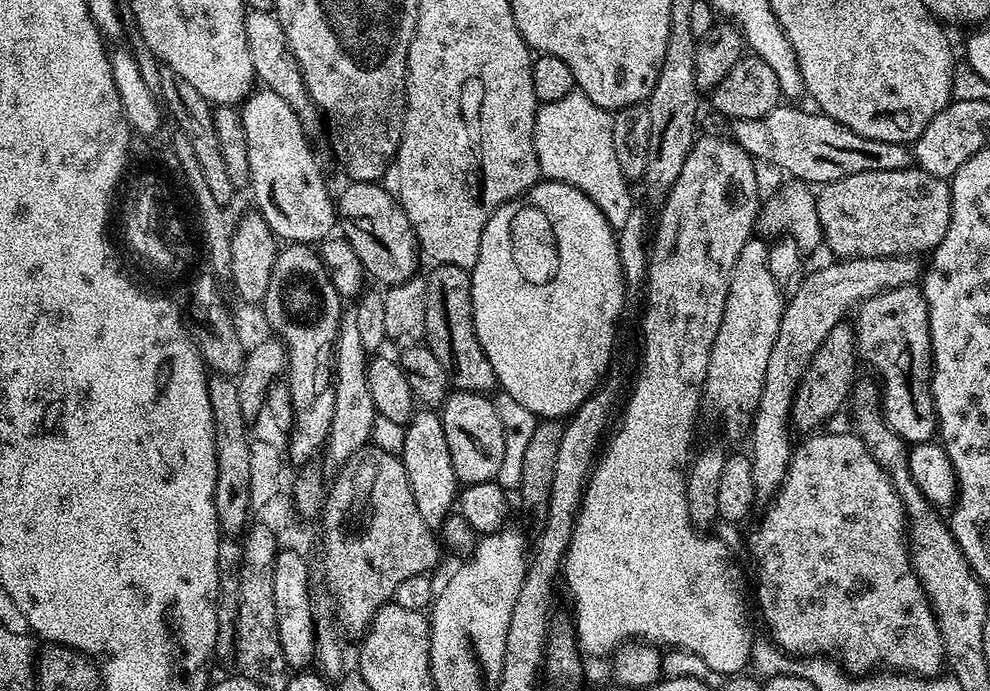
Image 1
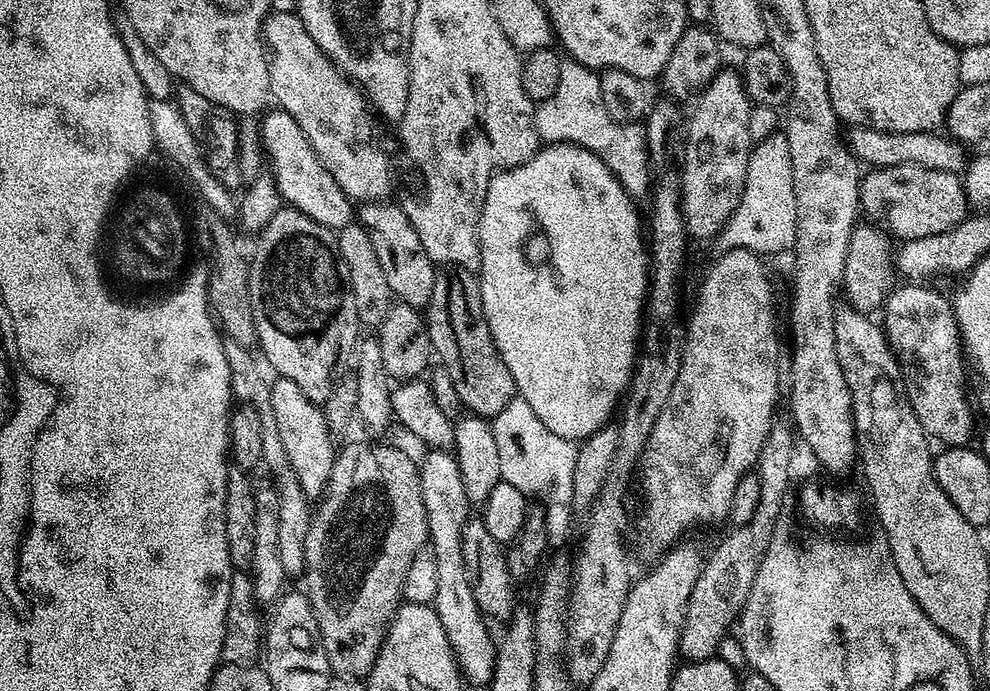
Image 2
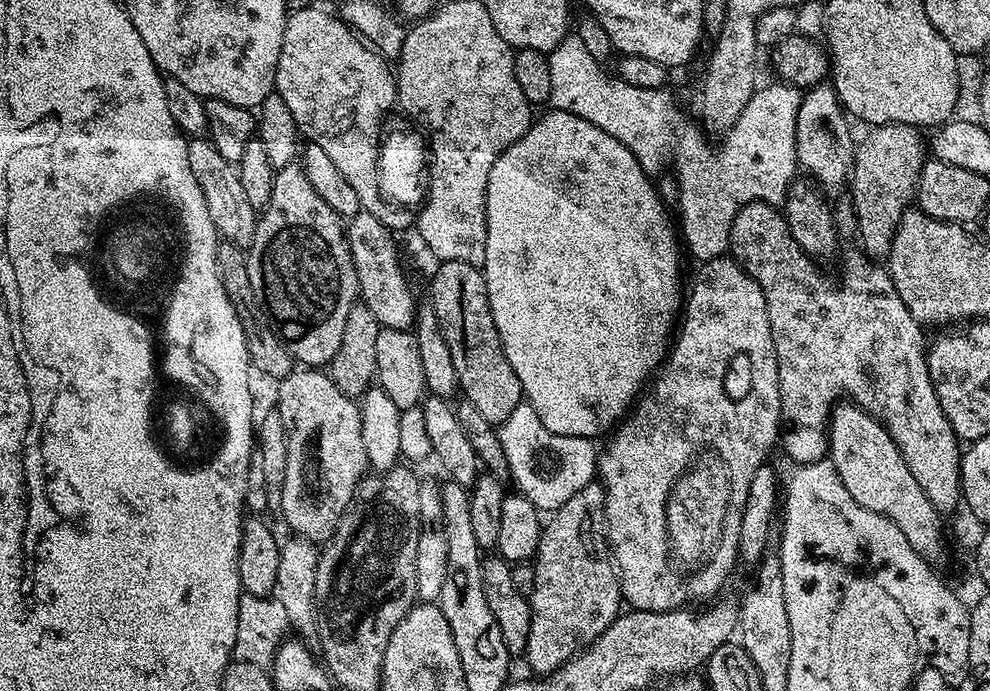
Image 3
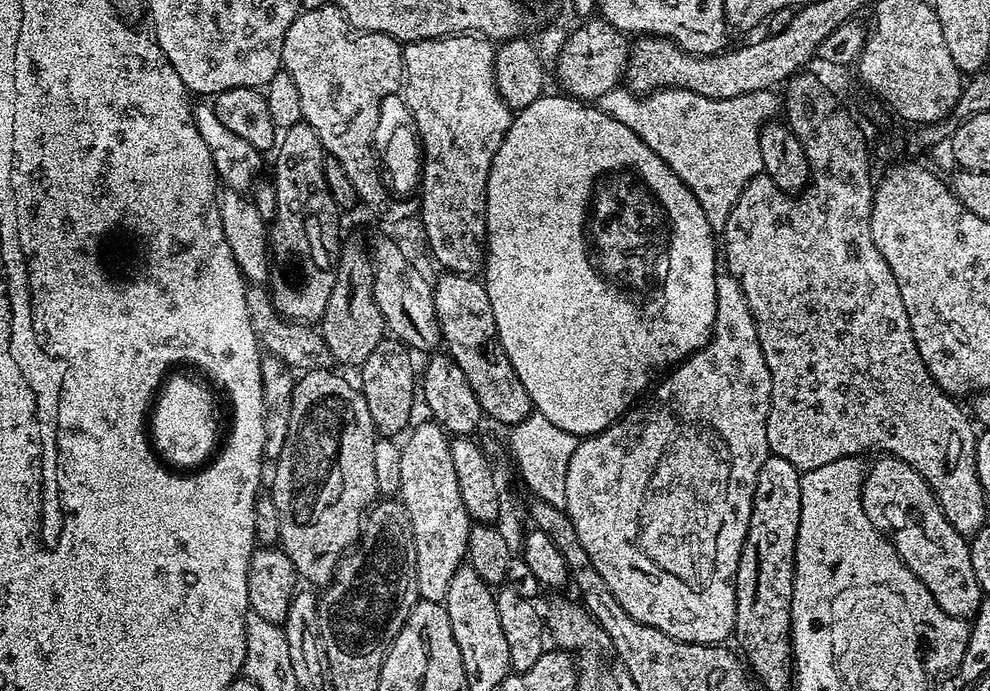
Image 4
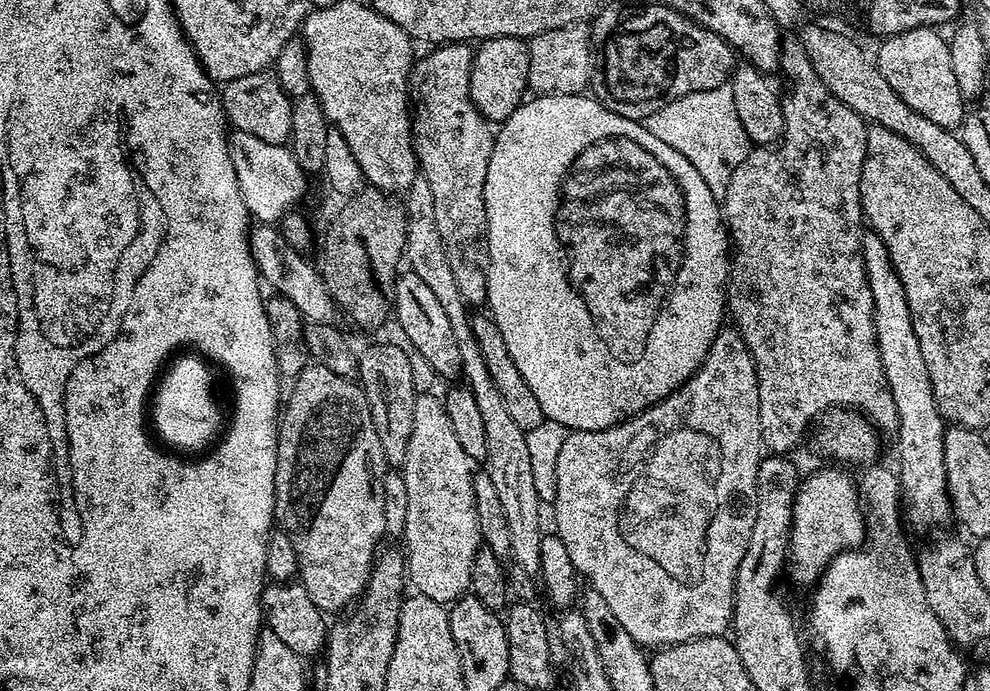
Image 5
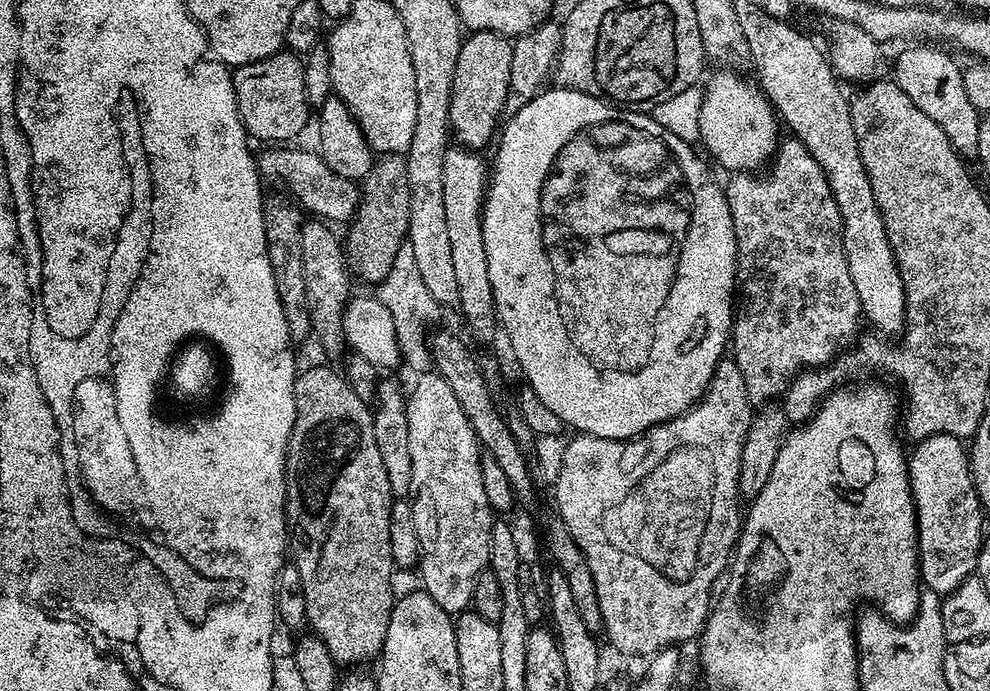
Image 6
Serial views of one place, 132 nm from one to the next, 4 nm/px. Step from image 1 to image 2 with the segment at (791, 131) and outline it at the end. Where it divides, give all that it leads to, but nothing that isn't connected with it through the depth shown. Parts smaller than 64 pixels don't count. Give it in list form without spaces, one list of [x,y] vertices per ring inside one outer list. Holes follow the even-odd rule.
[[[849,127],[846,132],[846,143],[852,149],[853,156],[860,161],[861,165],[871,166],[872,168],[889,168],[890,166],[902,166],[903,164],[917,164],[926,166],[926,170],[946,170],[957,174],[963,173],[968,167],[969,157],[964,156],[966,150],[963,143],[949,138],[939,131],[934,132],[883,132],[873,128]]]

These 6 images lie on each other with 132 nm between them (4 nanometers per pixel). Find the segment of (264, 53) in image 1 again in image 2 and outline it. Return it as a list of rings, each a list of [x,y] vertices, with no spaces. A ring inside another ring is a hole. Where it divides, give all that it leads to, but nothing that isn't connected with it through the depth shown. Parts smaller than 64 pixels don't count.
[[[295,12],[265,16],[262,35],[270,53],[271,99],[302,126],[302,134],[314,146],[322,166],[330,170],[349,200],[361,205],[387,201],[392,192],[392,168],[387,154],[360,133],[360,120],[366,119],[369,112],[363,91],[333,66]]]

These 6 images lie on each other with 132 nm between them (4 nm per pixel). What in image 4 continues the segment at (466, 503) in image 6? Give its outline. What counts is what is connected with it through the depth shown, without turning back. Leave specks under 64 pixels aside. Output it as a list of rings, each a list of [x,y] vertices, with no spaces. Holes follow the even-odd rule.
[[[435,422],[418,424],[407,433],[408,441],[403,441],[400,450],[402,486],[398,499],[406,506],[414,530],[420,599],[443,602],[450,590],[450,578],[454,578],[468,555],[468,535],[473,521],[468,519],[466,506],[462,506],[462,493],[458,491],[458,478],[450,459],[449,434]]]

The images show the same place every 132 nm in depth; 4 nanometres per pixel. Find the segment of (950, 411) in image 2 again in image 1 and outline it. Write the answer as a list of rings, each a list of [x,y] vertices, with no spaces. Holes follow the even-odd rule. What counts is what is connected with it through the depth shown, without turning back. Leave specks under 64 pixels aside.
[[[916,284],[886,290],[859,305],[855,316],[858,356],[880,375],[885,422],[909,445],[929,443],[938,425],[932,405],[932,343],[923,291]]]

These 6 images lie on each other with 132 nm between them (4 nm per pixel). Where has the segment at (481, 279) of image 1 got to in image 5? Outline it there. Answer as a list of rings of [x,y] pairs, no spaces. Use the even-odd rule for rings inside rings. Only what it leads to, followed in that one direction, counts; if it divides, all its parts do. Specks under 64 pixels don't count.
[[[577,94],[575,96],[536,96],[520,105],[510,118],[499,125],[495,133],[496,141],[494,150],[490,154],[490,166],[486,170],[486,186],[484,187],[484,201],[486,202],[486,214],[488,215],[488,245],[490,246],[490,266],[488,267],[488,303],[492,320],[502,330],[502,338],[506,342],[506,350],[510,350],[510,358],[514,358],[514,366],[522,378],[526,378],[526,386],[534,390],[538,402],[542,406],[545,417],[554,422],[562,422],[562,426],[569,430],[585,432],[586,430],[602,430],[609,428],[630,416],[637,416],[645,412],[650,406],[654,406],[659,400],[665,400],[672,392],[677,392],[693,374],[700,369],[714,338],[720,333],[720,329],[726,320],[726,289],[728,287],[728,270],[730,267],[730,237],[724,223],[721,205],[718,197],[702,182],[702,174],[694,170],[674,146],[666,146],[655,134],[645,128],[639,120],[622,118],[616,112],[610,111],[605,104],[588,94]]]

